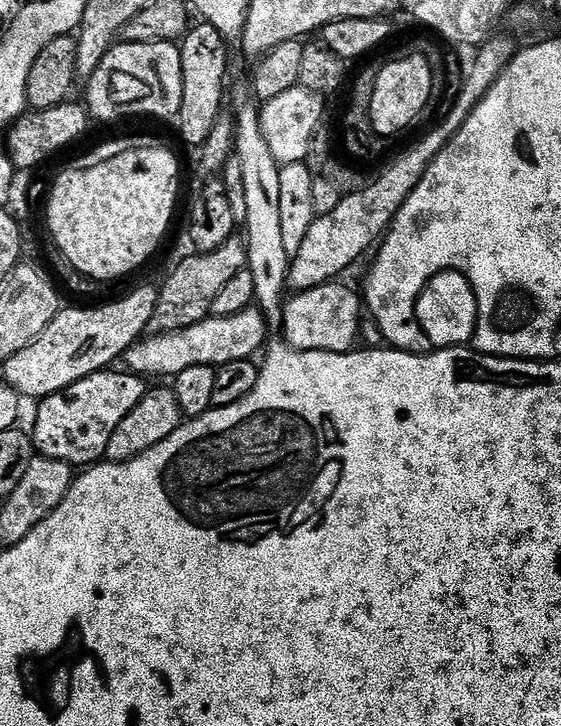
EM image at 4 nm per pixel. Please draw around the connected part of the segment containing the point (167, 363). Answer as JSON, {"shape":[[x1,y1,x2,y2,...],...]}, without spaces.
{"shape":[[256,306,243,308,238,314,229,316,211,315,189,328,177,332,152,334,132,345,124,353,122,360,127,371,145,378,151,376,168,376,175,378,182,370,190,370,190,366,210,364,219,366,235,360,246,360,255,357,260,347,265,347,264,339,270,336,264,313]]}

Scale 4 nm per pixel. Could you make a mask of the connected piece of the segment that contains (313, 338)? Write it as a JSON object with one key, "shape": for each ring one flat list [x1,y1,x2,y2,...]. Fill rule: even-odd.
{"shape":[[329,282,326,284,319,284,318,286,314,286,310,290,306,290,305,292,295,293,295,295,293,295,291,299,289,299,287,303,285,303,284,325,282,329,282,336,289,348,297,348,299,352,351,352,353,351,355,344,352,344,352,343,355,342,356,331,358,331,360,328,360,308,362,312,362,300,361,300,361,297,357,295,357,293,355,296,355,294,352,293,351,290,348,289,346,285,340,284,340,283,344,283,344,282]]}

